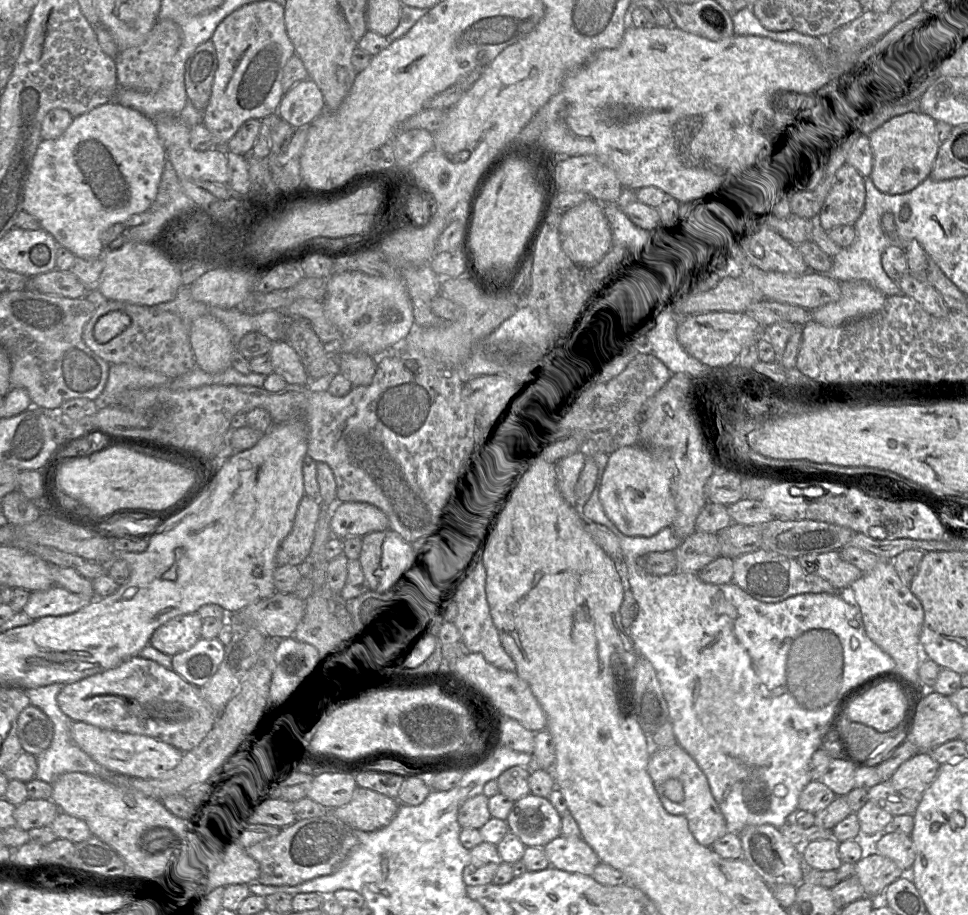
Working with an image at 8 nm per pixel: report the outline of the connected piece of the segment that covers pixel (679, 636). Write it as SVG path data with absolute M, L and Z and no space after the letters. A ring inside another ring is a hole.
M603 475L598 476L598 480L596 482L596 485L595 485L589 499L580 507L580 510L586 518L593 521L594 523L605 526L612 533L614 533L619 540L621 548L623 549L624 561L626 563L626 568L627 568L627 580L624 583L625 583L626 588L628 588L632 591L634 598L638 604L637 617L634 620L634 622L631 624L629 629L627 629L626 631L628 632L631 643L632 643L634 649L637 651L638 655L648 659L652 663L654 669L656 670L657 677L661 684L661 689L663 691L664 697L668 704L669 720L673 726L674 734L677 739L677 744L679 744L684 750L686 750L694 758L694 760L697 762L697 764L699 765L699 767L705 774L705 776L709 782L713 797L714 797L715 801L717 802L717 804L721 810L721 813L723 814L723 816L725 818L728 832L740 833L746 826L749 826L749 825L771 824L771 825L775 826L776 828L781 827L782 825L784 825L786 823L787 816L790 813L792 813L795 809L797 809L799 795L800 795L801 791L803 790L803 788L810 782L810 771L809 771L810 758L811 758L813 752L820 747L821 742L823 741L823 737L829 731L829 728L828 728L829 719L830 719L832 710L833 710L838 698L840 697L840 695L847 688L858 683L859 681L863 680L864 678L866 678L868 676L879 674L879 673L884 673L884 672L889 672L890 669L895 668L894 660L892 659L892 657L890 655L888 655L885 651L883 651L877 644L875 644L867 635L865 628L864 628L864 623L862 621L860 607L856 603L855 600L852 600L852 591L851 591L850 587L849 587L849 590L841 590L835 594L802 593L802 594L798 594L798 595L794 595L789 598L786 598L785 600L780 601L780 602L766 603L766 602L762 602L760 600L755 599L754 597L752 597L742 588L740 588L734 582L724 583L724 584L708 584L708 583L701 581L696 573L674 572L669 575L656 576L656 575L652 575L652 574L645 572L637 564L637 559L639 557L641 557L647 553L650 553L650 552L675 550L680 545L682 540L680 540L677 537L677 535L674 533L674 531L671 527L666 527L650 537L623 535L617 529L617 527L614 525L614 523L608 518L608 516L606 515L606 513L603 509L603 506L601 504L601 501L599 498L599 491L600 491L600 482L601 482L602 476Z

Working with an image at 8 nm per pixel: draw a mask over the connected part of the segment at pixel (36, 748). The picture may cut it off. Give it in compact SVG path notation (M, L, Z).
M30 704L17 718L17 734L22 751L37 756L50 746L54 727L41 709Z

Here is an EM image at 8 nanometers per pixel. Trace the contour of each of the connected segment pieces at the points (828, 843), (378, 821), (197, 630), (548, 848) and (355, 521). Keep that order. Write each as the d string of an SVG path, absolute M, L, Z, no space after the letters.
M834 838L818 839L802 845L800 854L805 866L815 870L837 870L842 864L838 855L839 842Z
M357 787L347 804L327 811L350 827L372 832L387 826L395 817L399 806L397 799Z
M197 612L179 615L158 627L149 644L169 656L188 651L201 639L202 623Z
M559 835L544 847L550 866L583 875L592 875L600 859L592 847L582 838Z
M338 502L332 510L330 521L334 537L346 539L363 537L371 532L389 529L386 514L378 507L364 502Z

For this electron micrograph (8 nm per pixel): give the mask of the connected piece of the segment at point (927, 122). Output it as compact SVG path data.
M907 111L872 130L869 136L873 151L870 177L878 190L890 195L903 194L930 176L940 147L934 140L936 123L921 111Z

